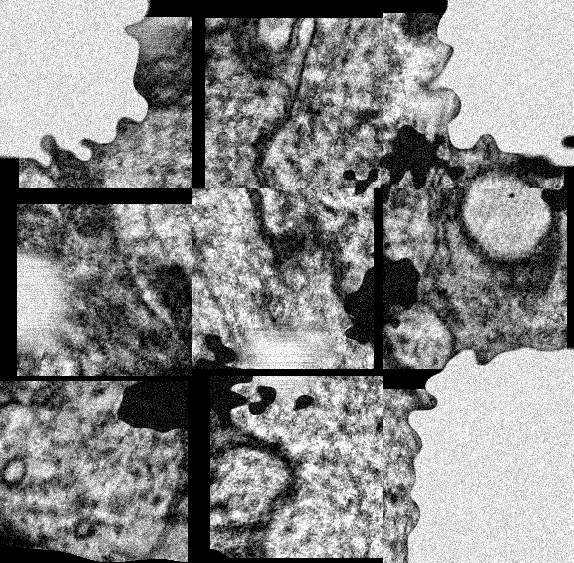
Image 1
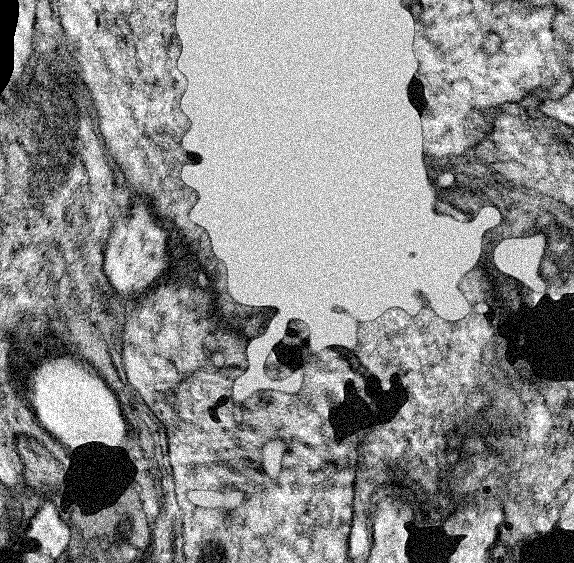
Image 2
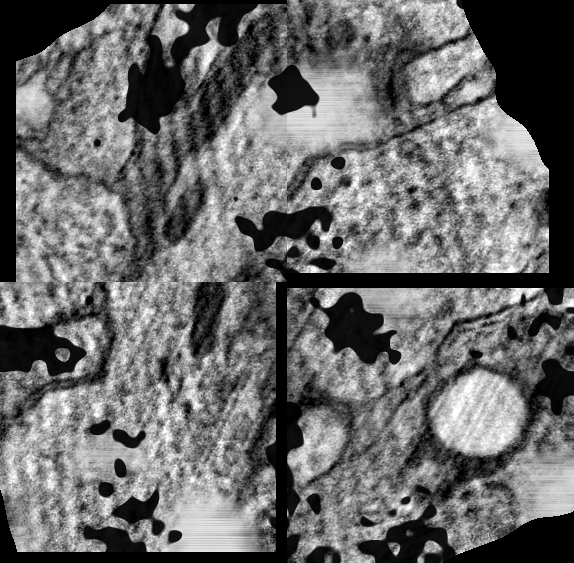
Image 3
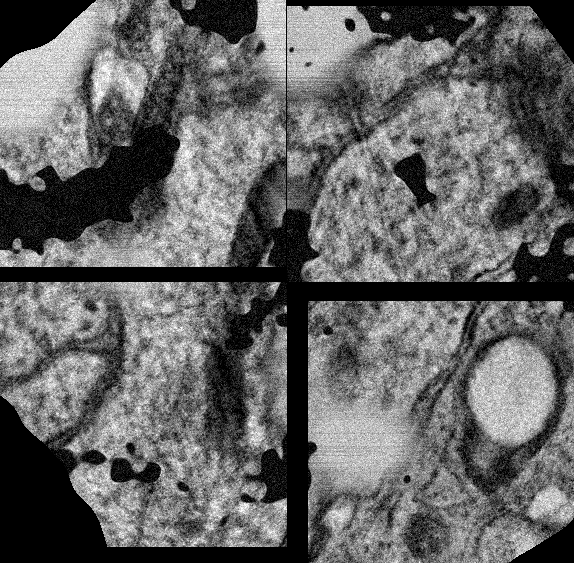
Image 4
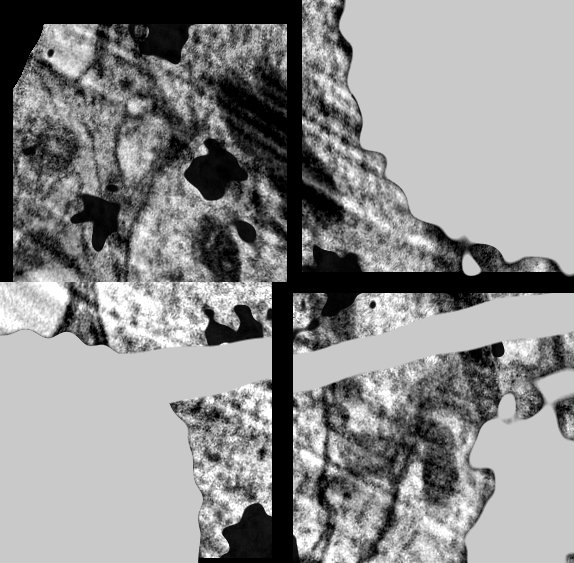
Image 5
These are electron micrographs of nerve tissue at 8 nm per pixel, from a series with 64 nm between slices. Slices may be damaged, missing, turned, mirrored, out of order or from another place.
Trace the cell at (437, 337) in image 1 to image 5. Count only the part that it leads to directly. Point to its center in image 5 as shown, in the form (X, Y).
(142, 141)

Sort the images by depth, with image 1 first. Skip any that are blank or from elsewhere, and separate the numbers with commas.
1, 2, 3, 4, 5

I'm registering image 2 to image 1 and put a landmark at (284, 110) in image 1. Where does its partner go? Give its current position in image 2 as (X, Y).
(363, 454)

